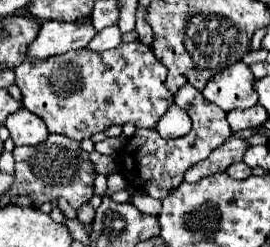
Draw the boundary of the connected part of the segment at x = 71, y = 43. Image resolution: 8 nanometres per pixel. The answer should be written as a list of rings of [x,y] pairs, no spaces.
[[[45,21],[37,39],[27,47],[27,57],[49,59],[73,49],[83,49],[93,39],[93,25],[77,25],[63,21]]]

